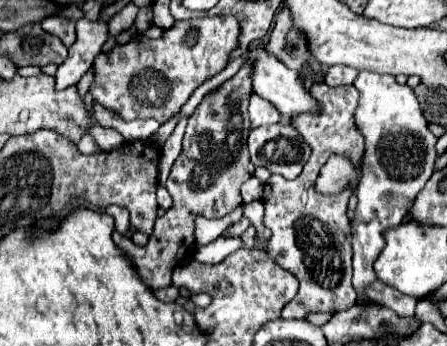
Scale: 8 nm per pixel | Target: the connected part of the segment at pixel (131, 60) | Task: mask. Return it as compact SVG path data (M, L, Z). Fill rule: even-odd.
M213 16L185 20L185 24L175 24L173 28L165 30L163 36L157 40L149 40L147 36L135 36L129 44L115 46L113 50L101 52L95 58L93 82L89 92L97 104L105 106L107 110L113 110L123 120L155 118L159 124L163 124L181 110L181 106L205 80L219 74L229 64L229 54L239 46L239 32L241 26L235 20L235 16Z

